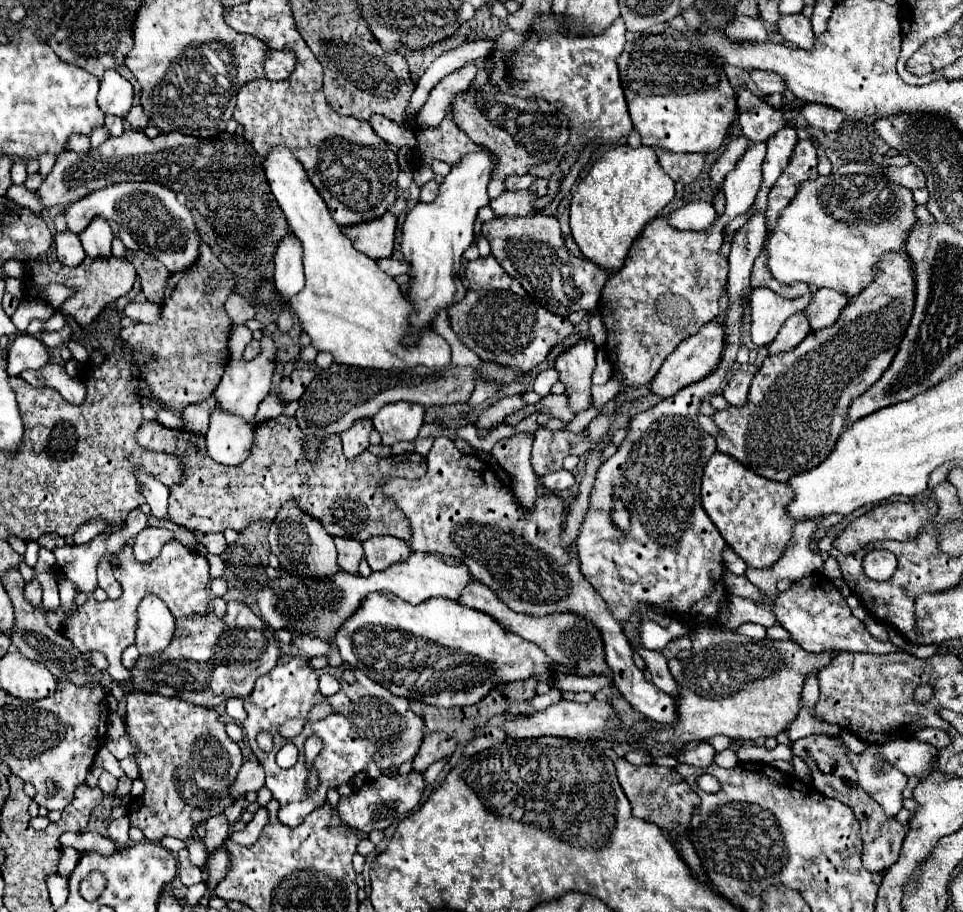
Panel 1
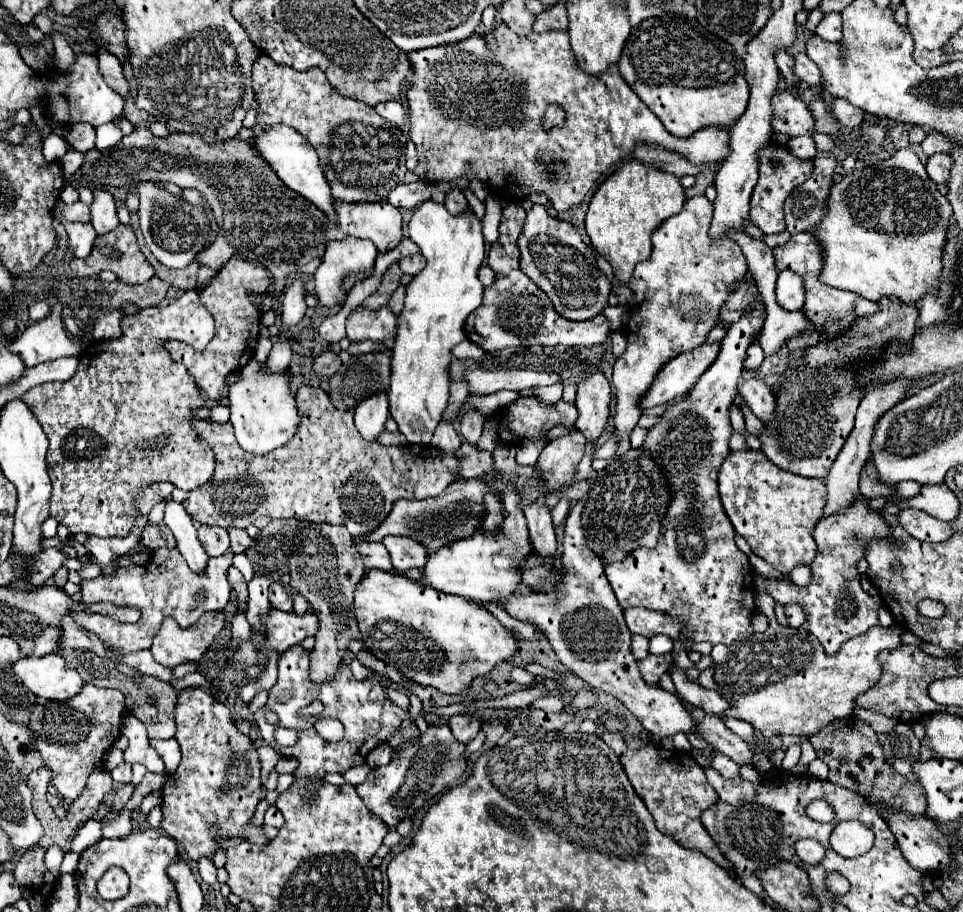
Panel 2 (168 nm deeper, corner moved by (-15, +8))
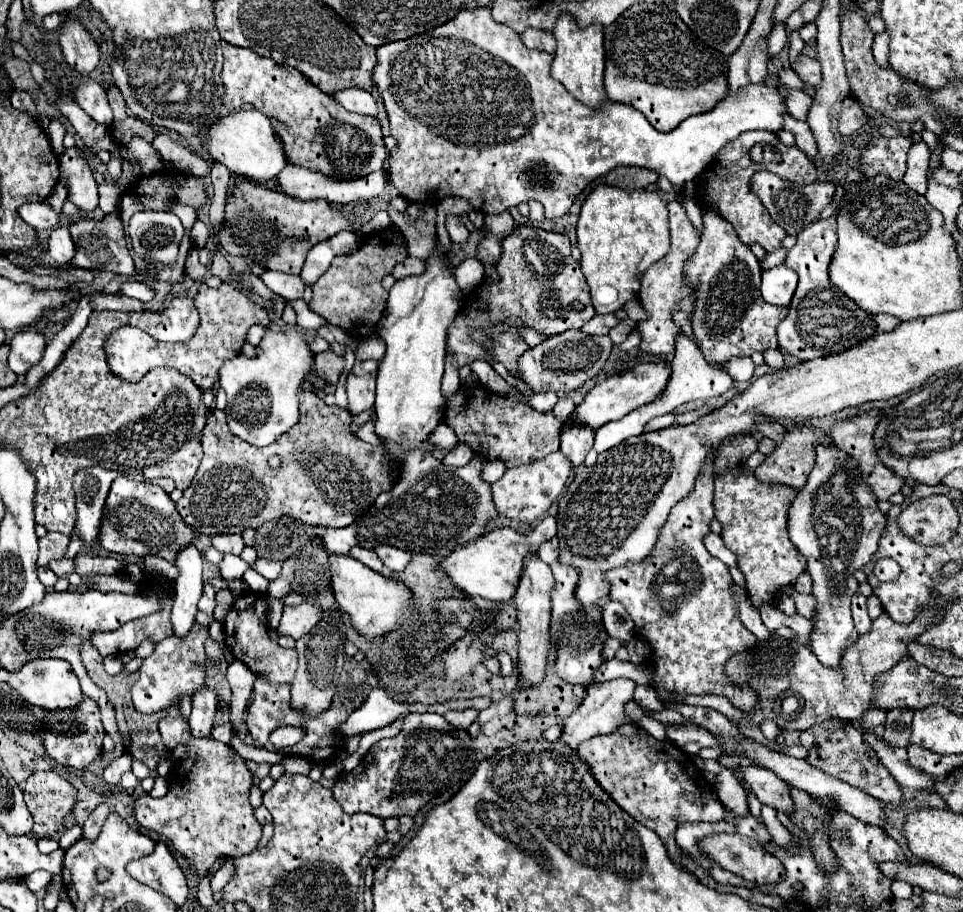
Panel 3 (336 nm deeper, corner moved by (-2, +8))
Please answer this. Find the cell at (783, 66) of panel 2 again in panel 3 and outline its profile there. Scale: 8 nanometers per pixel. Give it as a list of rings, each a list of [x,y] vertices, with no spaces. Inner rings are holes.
[[[788,89],[788,99],[786,99],[786,107],[790,111],[790,115],[798,121],[806,121],[806,115],[810,111],[810,103],[812,103],[812,97],[806,95],[806,93],[800,93],[800,91],[794,91],[794,89]]]

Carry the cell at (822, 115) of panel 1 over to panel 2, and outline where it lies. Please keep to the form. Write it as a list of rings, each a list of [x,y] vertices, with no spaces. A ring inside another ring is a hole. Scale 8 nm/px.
[[[835,99],[833,101],[833,115],[845,127],[857,127],[863,123],[863,117],[865,117],[865,113],[859,111],[857,107],[853,107],[847,99]]]

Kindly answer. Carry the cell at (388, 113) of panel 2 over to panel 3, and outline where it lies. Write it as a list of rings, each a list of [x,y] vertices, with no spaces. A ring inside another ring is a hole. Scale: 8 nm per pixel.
[[[342,89],[338,93],[332,95],[346,111],[354,111],[354,113],[362,113],[362,115],[370,115],[376,117],[378,107],[374,97],[368,91],[362,89]]]

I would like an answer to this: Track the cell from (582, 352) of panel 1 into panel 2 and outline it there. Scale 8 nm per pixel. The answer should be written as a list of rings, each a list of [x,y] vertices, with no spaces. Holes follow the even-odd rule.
[[[601,369],[591,371],[583,381],[577,383],[575,405],[579,409],[579,417],[575,427],[583,431],[587,439],[601,437],[603,427],[609,419],[609,403],[611,403],[611,387]]]

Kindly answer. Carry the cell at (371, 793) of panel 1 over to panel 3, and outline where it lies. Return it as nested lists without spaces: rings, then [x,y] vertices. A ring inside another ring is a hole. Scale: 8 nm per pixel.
[[[408,713],[402,719],[400,733],[392,739],[382,739],[382,741],[374,743],[370,747],[368,755],[360,761],[360,765],[354,771],[342,773],[336,779],[332,793],[334,793],[336,801],[342,805],[342,809],[350,815],[352,813],[370,813],[380,819],[402,817],[402,815],[416,817],[424,805],[428,805],[434,797],[448,791],[448,787],[452,785],[452,779],[468,781],[472,777],[472,773],[476,771],[474,763],[476,763],[474,743],[466,729],[450,727],[450,723],[446,723],[446,719],[438,713]]]

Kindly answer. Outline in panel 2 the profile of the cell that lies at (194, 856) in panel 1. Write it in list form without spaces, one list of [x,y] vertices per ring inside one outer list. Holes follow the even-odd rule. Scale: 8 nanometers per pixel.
[[[189,687],[177,695],[175,723],[175,739],[181,745],[183,757],[177,771],[167,775],[167,783],[161,789],[163,833],[179,841],[193,861],[201,855],[211,857],[217,851],[217,835],[241,835],[259,845],[267,843],[261,827],[249,825],[263,795],[259,783],[259,755],[251,739],[239,733],[229,707],[219,703],[211,693],[199,687]]]

